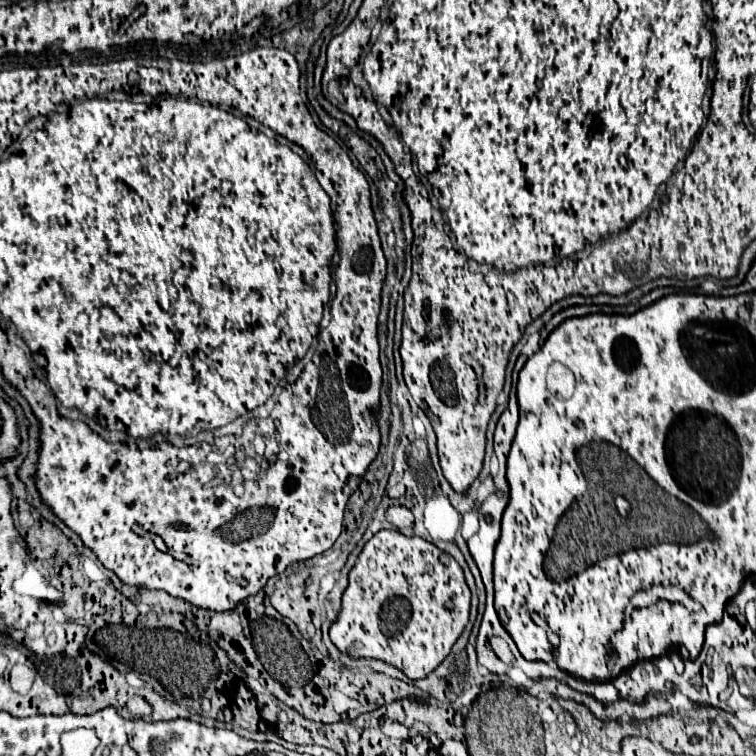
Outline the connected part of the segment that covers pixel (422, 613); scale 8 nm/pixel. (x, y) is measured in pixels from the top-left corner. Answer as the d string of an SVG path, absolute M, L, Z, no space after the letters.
M379 530L365 542L357 564L349 572L349 586L341 598L337 620L329 628L331 642L353 658L377 658L397 666L407 678L425 678L445 660L469 620L471 592L463 570L451 554L418 536L405 536L399 530Z

